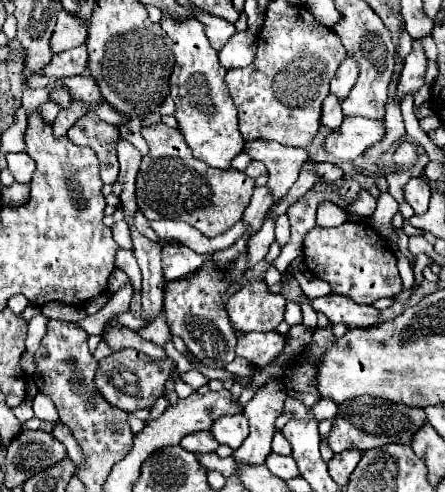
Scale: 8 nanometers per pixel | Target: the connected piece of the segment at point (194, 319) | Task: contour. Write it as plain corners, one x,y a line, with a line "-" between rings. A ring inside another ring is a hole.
243,252
231,268
223,268
223,272
215,272
215,262
207,260
195,276
189,276
187,280
179,282
167,282
163,288
165,300
163,310
169,324
169,330
173,336
179,336
187,348
193,352
195,358
199,358
207,368
225,368
235,358
235,342
237,336
233,332
233,326
229,322
227,310
225,310
225,296
231,286
237,286
239,280
249,270
249,252

